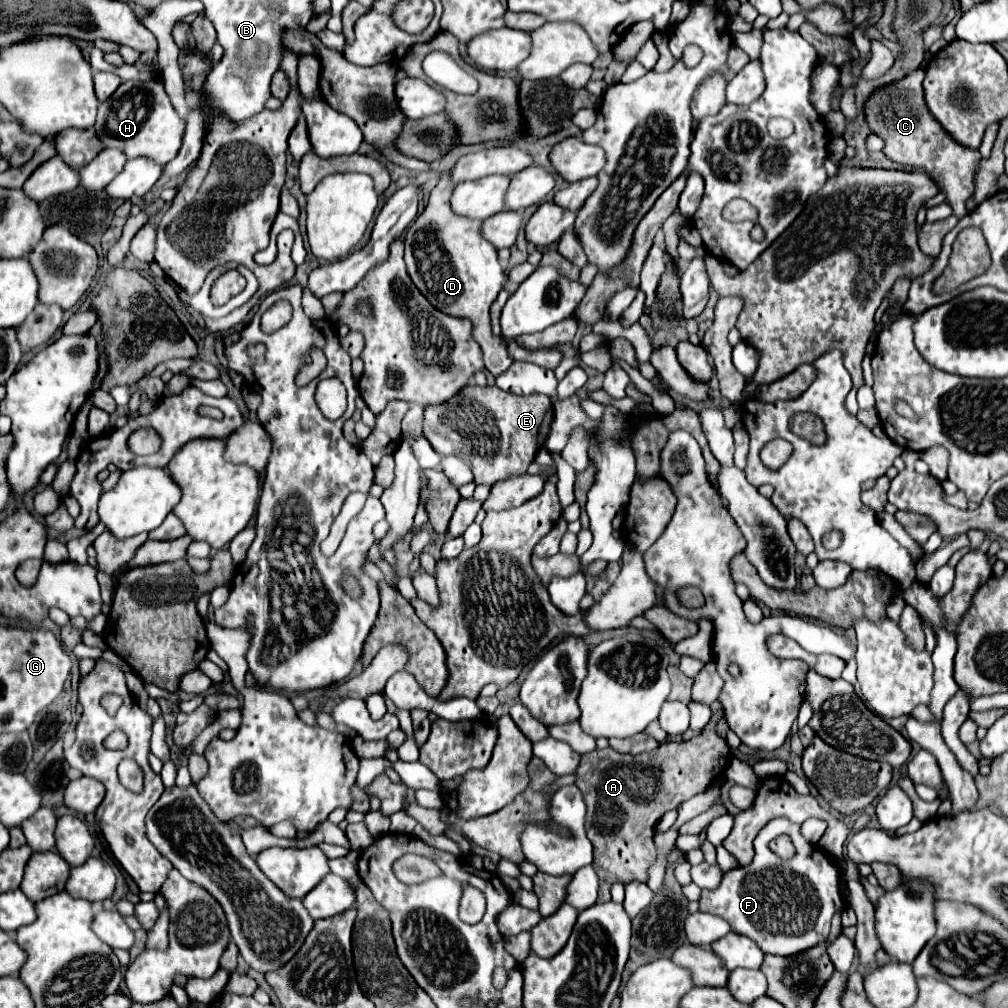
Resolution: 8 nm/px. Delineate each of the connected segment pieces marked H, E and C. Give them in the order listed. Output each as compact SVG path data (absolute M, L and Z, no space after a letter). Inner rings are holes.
M126 81L110 95L110 99L100 103L94 131L104 147L124 151L128 159L150 157L164 167L176 157L182 145L184 127L184 121L176 115L160 81Z
M464 387L456 393L456 407L450 403L438 403L426 409L424 413L424 437L430 441L434 451L440 455L458 455L460 459L470 459L470 469L474 473L476 485L494 485L500 479L508 479L514 475L524 475L528 465L534 461L536 451L540 451L546 443L550 423L554 419L552 403L546 395L514 395L506 393L500 387L488 387L488 417L484 415L484 407L480 405L480 391L464 391ZM484 419L492 423L490 431L480 431L484 427Z
M918 67L906 77L876 89L864 103L864 117L872 133L884 139L884 155L902 165L924 169L932 179L936 179L936 183L942 185L942 191L946 191L946 199L954 215L964 217L968 213L966 201L974 195L974 179L982 155L978 149L962 147L956 143L948 131L944 131L944 127L932 119L932 113L924 103L924 73L926 69Z

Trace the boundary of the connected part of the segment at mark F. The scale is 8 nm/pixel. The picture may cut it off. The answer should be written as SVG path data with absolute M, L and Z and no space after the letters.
M798 825L788 827L788 835L796 847L794 859L754 859L748 867L724 873L722 883L716 889L704 889L700 897L700 911L720 915L734 933L750 937L764 953L782 957L824 943L832 915L844 907L838 869L822 867L822 851L800 835Z

